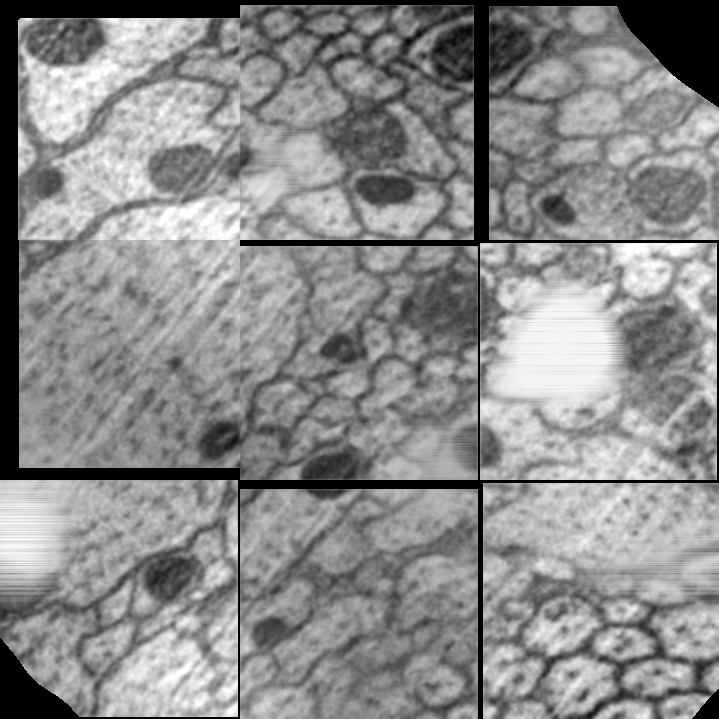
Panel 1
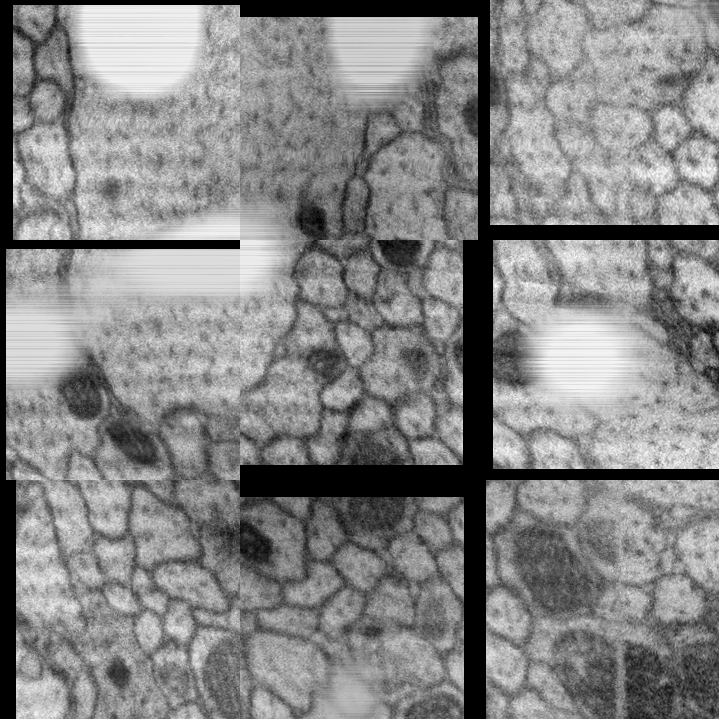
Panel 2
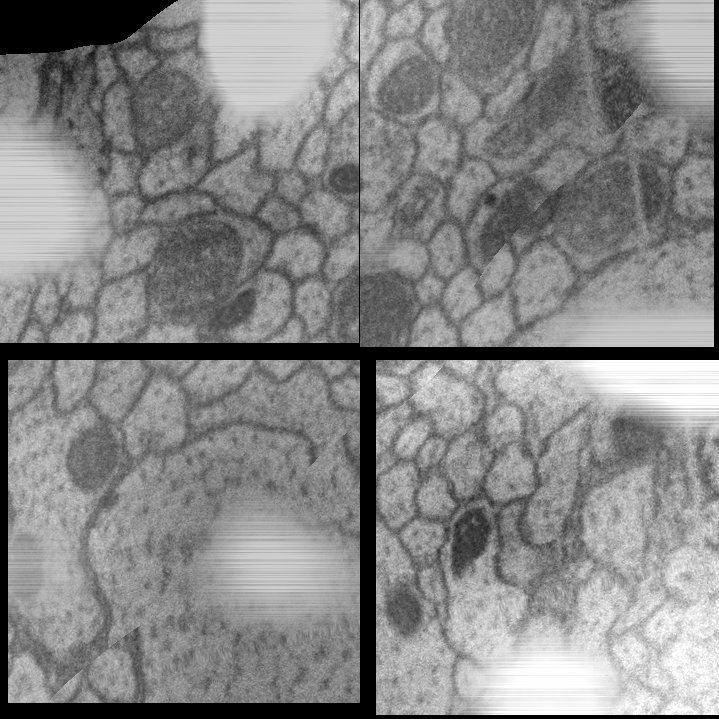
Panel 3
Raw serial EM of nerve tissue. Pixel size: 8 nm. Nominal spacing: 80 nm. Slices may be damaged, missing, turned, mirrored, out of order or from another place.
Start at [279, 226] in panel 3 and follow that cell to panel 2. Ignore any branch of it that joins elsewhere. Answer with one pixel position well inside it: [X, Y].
[297, 623]

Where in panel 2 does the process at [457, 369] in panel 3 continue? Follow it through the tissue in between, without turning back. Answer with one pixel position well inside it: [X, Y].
[412, 415]

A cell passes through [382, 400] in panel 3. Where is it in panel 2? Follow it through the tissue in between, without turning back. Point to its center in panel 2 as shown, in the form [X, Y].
[368, 414]

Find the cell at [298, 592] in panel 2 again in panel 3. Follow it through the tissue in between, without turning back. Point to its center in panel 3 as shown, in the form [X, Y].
[297, 253]

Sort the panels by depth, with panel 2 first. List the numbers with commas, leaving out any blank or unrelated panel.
2, 1, 3

